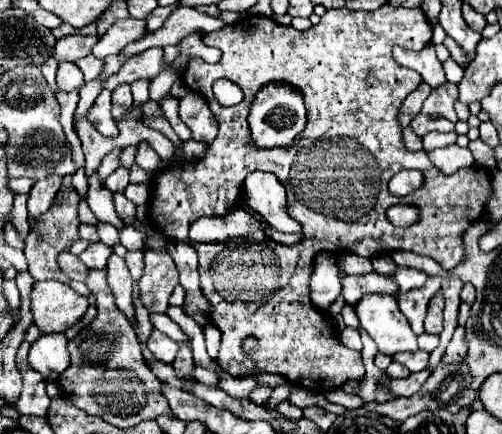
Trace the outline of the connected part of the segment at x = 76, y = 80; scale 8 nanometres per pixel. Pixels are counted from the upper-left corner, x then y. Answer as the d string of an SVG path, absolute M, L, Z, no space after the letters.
M60 63L58 65L58 75L56 75L56 83L60 91L74 91L84 83L82 71L78 69L78 65L74 63Z

